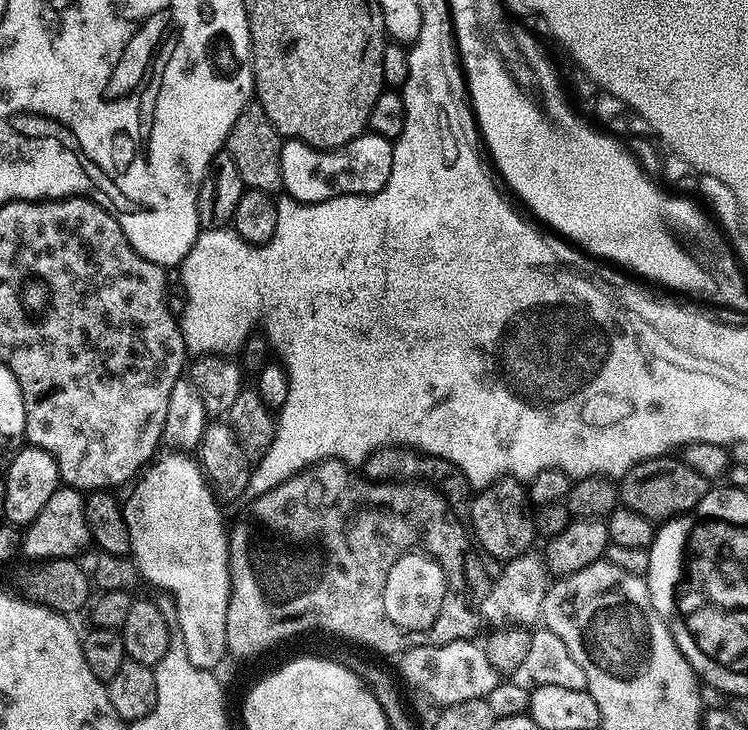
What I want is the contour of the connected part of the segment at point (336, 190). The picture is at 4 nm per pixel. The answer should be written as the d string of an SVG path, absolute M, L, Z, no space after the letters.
M365 134L354 138L349 144L343 144L341 148L308 148L304 156L304 177L300 180L300 192L298 198L304 204L317 204L326 202L335 196L373 196L378 190L390 182L390 170L394 170L394 150L393 141Z

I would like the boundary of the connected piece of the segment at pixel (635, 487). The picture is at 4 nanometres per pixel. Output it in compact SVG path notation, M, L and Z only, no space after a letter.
M665 454L641 459L625 476L619 477L620 504L630 510L638 510L638 514L653 522L675 520L677 516L683 516L685 512L696 508L698 502L702 502L704 495L710 491L710 481L702 478L702 474L690 470L690 466L686 466L683 459L671 460L672 458L671 455Z

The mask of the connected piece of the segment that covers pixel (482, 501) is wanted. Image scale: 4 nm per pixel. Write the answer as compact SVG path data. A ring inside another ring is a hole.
M511 478L498 480L489 488L481 488L473 495L470 501L470 532L485 557L507 562L525 555L531 549L528 547L532 540L537 539L537 534L529 504L527 487L521 481Z

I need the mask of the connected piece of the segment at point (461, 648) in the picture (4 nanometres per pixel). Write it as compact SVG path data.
M455 640L449 644L414 646L399 653L399 679L417 688L424 696L429 696L436 706L466 702L470 698L487 698L490 690L500 683L501 673L490 666L483 647L472 640Z

